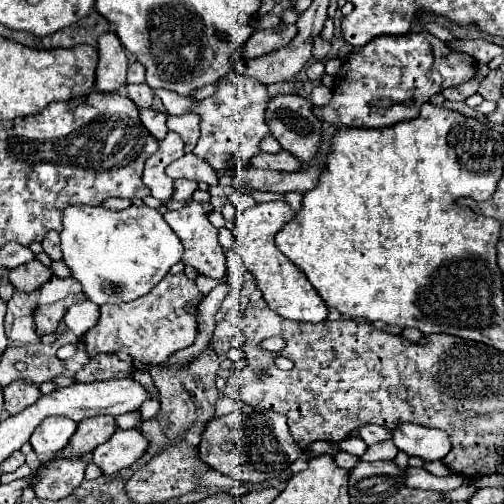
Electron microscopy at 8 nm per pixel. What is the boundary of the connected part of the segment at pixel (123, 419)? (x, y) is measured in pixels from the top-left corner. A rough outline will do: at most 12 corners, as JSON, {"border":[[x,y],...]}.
{"border":[[139,411],[115,417],[119,429],[139,428]]}

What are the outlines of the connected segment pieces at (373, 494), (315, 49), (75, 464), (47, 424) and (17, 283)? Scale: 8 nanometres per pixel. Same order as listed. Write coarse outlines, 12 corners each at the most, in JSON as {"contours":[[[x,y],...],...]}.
{"contours":[[[394,459],[350,469],[350,495],[380,503],[406,485]],[[322,37],[314,39],[312,55],[322,61],[330,43]],[[58,457],[36,471],[34,493],[64,499],[84,479],[84,457]],[[46,417],[30,445],[42,459],[56,457],[78,425],[72,419]],[[40,261],[10,271],[18,291],[38,291],[54,277]]]}

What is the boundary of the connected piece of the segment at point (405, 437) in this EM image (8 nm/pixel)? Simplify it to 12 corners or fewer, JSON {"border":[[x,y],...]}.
{"border":[[398,425],[392,441],[408,455],[438,461],[450,451],[446,433]]}

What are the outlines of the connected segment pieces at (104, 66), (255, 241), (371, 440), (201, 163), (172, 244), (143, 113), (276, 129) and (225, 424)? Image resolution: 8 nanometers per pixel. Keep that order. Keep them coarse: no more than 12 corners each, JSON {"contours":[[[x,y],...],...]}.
{"contours":[[[116,33],[98,37],[98,91],[126,83],[128,59]],[[286,201],[235,216],[234,251],[270,309],[318,323],[328,307],[276,247]],[[362,425],[358,437],[366,445],[374,445],[382,439],[390,439],[390,431],[378,425]],[[194,153],[170,163],[166,175],[216,185],[218,175]],[[72,205],[64,263],[96,305],[148,295],[184,253],[164,217]],[[140,109],[146,129],[164,139],[168,135],[168,113]],[[298,95],[272,97],[270,133],[300,161],[320,149],[322,123]],[[242,405],[206,425],[198,453],[244,483],[298,459],[284,415]]]}

